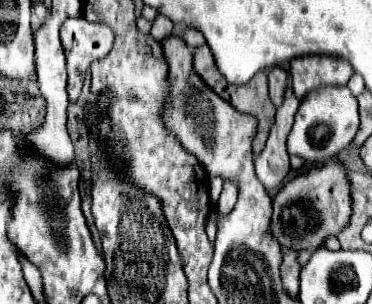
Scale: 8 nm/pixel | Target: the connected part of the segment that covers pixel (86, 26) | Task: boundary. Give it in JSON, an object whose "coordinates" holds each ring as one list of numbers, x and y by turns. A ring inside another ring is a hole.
{"coordinates":[[69,18,61,28,61,44,67,56,69,72,69,100,75,102,81,94,83,76,93,60,107,56,107,46,111,50,113,32,103,24,91,24,83,18]]}

